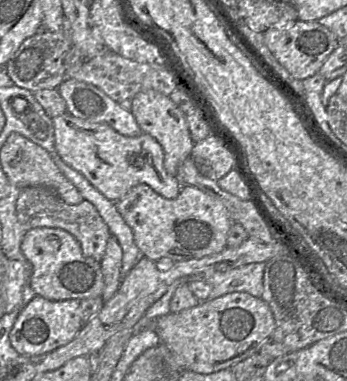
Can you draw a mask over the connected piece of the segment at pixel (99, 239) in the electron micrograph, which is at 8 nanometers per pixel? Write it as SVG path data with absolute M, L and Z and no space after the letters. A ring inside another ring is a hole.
M33 186L21 189L16 203L16 213L24 231L41 227L63 229L76 238L84 256L101 262L111 235L92 203L83 200L79 204L70 205L65 203L53 190Z

